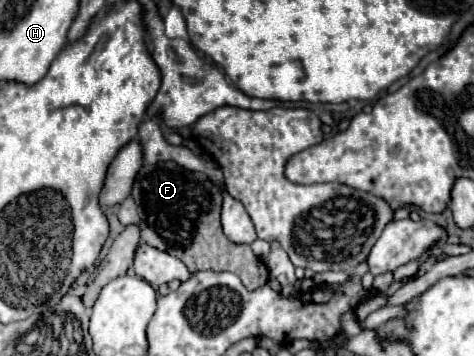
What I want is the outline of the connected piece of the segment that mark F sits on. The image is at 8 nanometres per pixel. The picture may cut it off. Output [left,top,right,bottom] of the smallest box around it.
[131,161,267,291]

